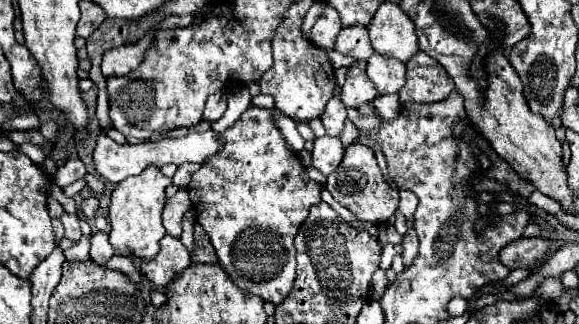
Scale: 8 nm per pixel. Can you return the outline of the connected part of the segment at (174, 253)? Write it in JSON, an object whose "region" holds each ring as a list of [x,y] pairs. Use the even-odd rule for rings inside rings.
{"region":[[[165,235],[161,239],[159,253],[155,255],[155,259],[151,259],[151,263],[141,263],[141,271],[157,289],[161,289],[181,271],[185,271],[187,265],[191,265],[187,247],[177,237]]]}

